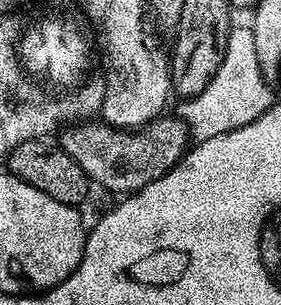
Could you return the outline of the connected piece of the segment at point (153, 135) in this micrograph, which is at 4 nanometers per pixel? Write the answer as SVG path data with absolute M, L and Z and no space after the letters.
M162 114L140 130L122 130L104 122L81 124L65 132L63 147L83 168L94 185L102 184L109 192L132 194L163 178L183 159L191 147L191 128L180 115Z

